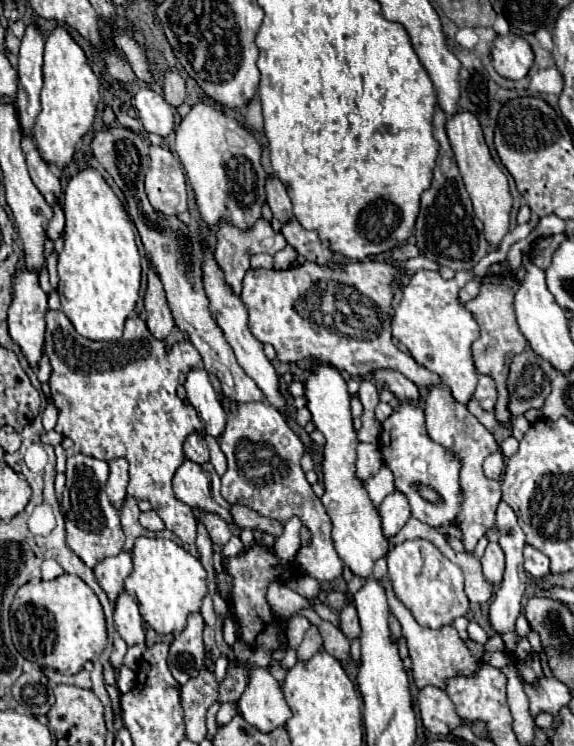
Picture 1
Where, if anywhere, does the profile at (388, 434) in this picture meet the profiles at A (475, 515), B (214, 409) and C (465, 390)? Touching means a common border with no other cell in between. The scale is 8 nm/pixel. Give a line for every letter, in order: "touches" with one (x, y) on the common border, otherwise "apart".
A: touches (454, 455)
B: apart
C: apart

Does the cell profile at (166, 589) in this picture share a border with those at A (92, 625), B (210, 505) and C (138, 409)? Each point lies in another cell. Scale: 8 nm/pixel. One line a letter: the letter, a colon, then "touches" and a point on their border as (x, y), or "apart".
A: apart
B: apart
C: touches (190, 552)

